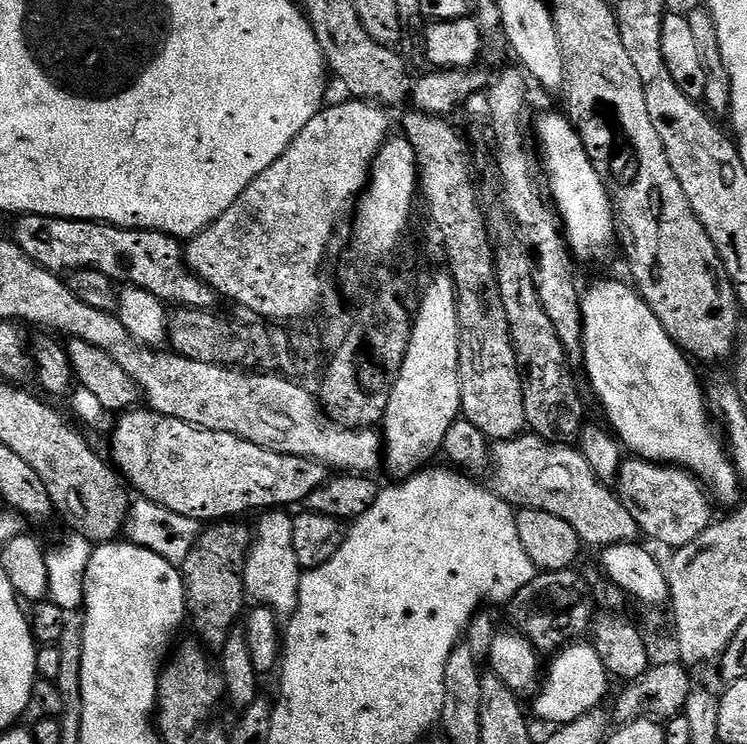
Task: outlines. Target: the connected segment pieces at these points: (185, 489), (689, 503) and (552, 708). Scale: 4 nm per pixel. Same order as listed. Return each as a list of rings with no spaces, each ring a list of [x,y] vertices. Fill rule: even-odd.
[[[129,410],[119,417],[116,429],[112,432],[112,456],[119,475],[127,479],[140,491],[145,500],[185,515],[186,518],[201,522],[228,522],[240,518],[243,512],[251,508],[259,510],[284,510],[287,504],[303,505],[314,490],[318,490],[330,479],[330,469],[317,460],[301,456],[287,456],[254,446],[246,438],[234,434],[215,432],[205,428],[195,428],[193,424],[182,422],[178,418],[160,416],[151,410]]]
[[[639,458],[625,459],[620,465],[620,475],[616,477],[614,491],[622,502],[622,506],[626,506],[626,510],[630,510],[630,518],[634,518],[634,522],[640,528],[641,533],[648,540],[665,543],[673,550],[694,542],[711,525],[714,518],[710,506],[712,500],[707,489],[688,469],[679,466],[658,464],[651,460],[641,460]]]
[[[572,642],[563,650],[555,653],[556,661],[552,664],[552,669],[547,669],[546,675],[542,680],[542,687],[539,689],[536,700],[536,712],[544,720],[549,720],[550,723],[556,724],[552,726],[563,726],[574,722],[578,718],[582,718],[582,714],[593,712],[595,708],[601,707],[605,702],[604,695],[608,692],[608,683],[610,677],[608,671],[602,666],[602,658],[598,658],[595,647],[591,643]]]

